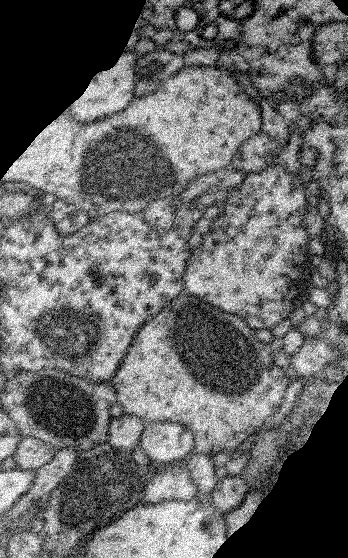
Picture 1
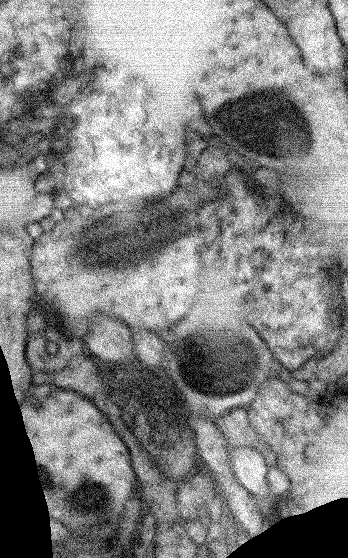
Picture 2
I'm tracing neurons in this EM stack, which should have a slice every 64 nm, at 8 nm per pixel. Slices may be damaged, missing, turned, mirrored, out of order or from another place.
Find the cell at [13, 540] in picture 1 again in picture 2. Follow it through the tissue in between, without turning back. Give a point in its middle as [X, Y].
[196, 494]

